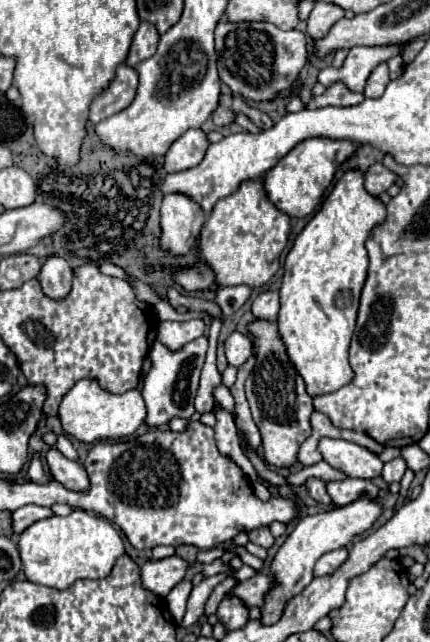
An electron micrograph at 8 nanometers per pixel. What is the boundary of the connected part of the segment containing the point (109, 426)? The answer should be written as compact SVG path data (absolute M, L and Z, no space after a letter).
M80 380L60 404L60 422L66 434L72 434L80 442L98 442L106 438L124 438L138 430L146 420L146 404L138 388L124 394L112 394L104 390L96 380Z

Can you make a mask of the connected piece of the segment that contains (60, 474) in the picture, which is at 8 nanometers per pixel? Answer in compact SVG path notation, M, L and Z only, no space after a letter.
M52 448L46 454L46 458L48 458L48 464L50 464L52 478L56 482L64 484L64 488L68 488L72 492L86 492L90 488L88 474L86 474L86 470L80 462L64 458L56 448Z

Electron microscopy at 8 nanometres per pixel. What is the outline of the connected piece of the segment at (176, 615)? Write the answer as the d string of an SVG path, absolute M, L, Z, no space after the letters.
M184 578L180 584L176 584L176 588L172 588L172 592L166 596L168 602L168 610L172 614L172 618L176 620L176 624L182 622L184 612L186 612L186 600L192 592L192 580Z

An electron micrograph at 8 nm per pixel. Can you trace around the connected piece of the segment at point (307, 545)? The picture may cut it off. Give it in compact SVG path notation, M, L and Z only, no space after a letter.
M360 496L358 500L354 500L354 502L346 504L346 506L336 506L332 510L328 510L328 512L320 512L320 514L300 518L300 522L288 534L286 542L282 544L282 548L278 550L278 554L276 554L276 558L272 562L272 576L276 578L278 588L274 588L266 596L266 604L262 606L262 622L264 624L276 622L280 618L280 614L282 614L282 608L284 608L286 600L296 596L298 592L302 592L312 582L314 564L322 554L348 546L352 542L352 538L356 538L356 536L364 534L366 530L370 530L372 524L380 518L380 514L382 514L382 504L378 502L378 498Z

